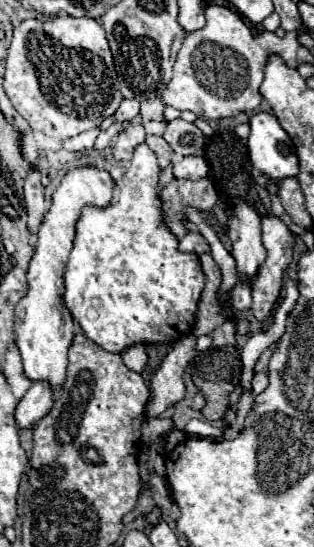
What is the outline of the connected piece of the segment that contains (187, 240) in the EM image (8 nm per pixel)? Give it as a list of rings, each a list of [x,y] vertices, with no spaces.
[[[190,231],[182,241],[180,241],[180,251],[194,251],[194,253],[206,253],[210,251],[208,241],[198,233],[198,231]]]

